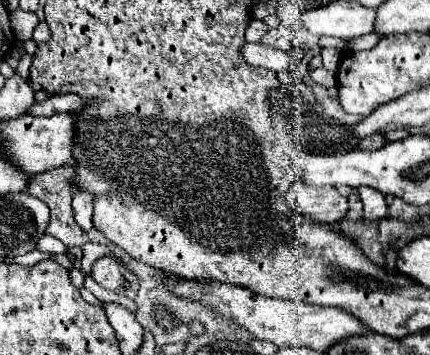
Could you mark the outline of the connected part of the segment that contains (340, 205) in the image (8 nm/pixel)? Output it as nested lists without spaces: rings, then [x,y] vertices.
[[[295,183],[285,201],[303,217],[317,221],[319,225],[331,225],[345,217],[347,213],[347,197],[339,195],[335,187],[307,187],[303,183]]]

